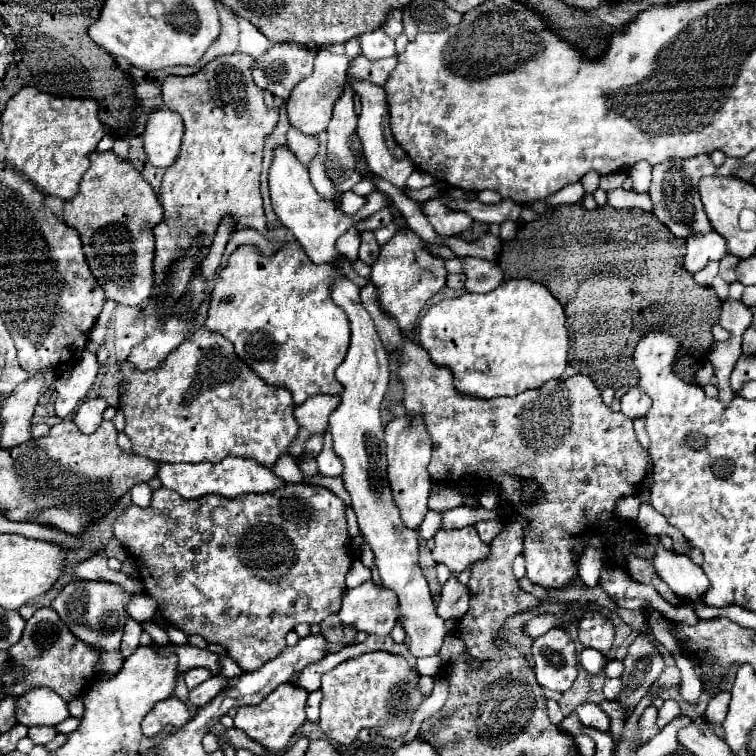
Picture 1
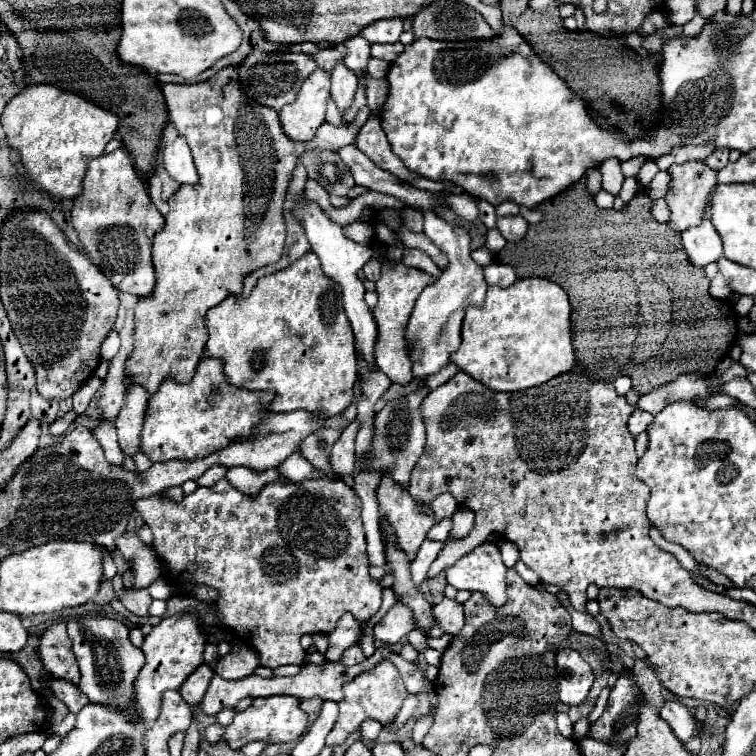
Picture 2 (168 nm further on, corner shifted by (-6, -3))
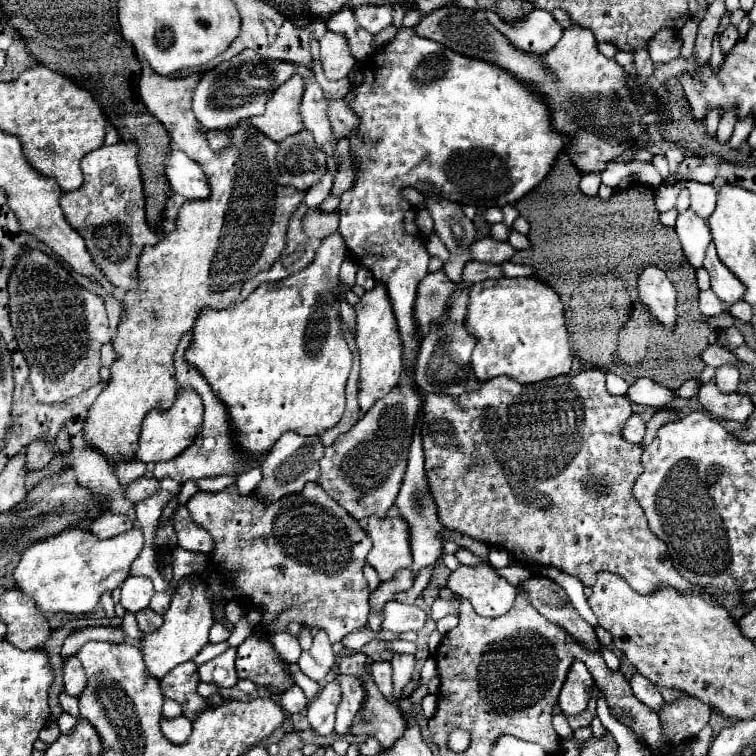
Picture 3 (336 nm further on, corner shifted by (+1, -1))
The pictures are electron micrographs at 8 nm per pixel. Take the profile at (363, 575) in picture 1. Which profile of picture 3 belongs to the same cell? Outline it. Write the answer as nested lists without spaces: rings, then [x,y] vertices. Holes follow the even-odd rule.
[[[371,517],[367,525],[367,537],[373,541],[367,563],[377,571],[381,581],[393,579],[399,569],[411,565],[407,523],[401,517]]]

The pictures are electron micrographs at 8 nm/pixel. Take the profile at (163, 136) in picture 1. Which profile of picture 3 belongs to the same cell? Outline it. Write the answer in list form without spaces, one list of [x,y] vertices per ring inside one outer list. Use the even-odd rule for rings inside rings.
[[[169,151],[167,161],[167,181],[171,191],[187,197],[187,199],[207,199],[209,185],[207,175],[203,173],[201,165],[187,157],[183,151]]]

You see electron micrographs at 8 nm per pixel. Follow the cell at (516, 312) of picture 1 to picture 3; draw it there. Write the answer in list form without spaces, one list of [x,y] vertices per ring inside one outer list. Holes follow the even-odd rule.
[[[533,277],[487,279],[471,287],[467,331],[477,337],[471,367],[481,381],[509,375],[519,383],[539,383],[567,375],[573,351],[567,339],[559,295]]]

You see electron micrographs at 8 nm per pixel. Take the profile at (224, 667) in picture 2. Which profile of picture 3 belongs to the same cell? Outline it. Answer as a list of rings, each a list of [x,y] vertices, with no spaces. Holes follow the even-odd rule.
[[[249,635],[237,647],[237,675],[241,679],[251,679],[257,687],[275,685],[283,693],[295,685],[289,673],[289,661],[285,661],[267,641]]]

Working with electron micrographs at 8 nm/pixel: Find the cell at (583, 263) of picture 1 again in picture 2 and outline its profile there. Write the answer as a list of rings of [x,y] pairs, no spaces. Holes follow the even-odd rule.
[[[578,181],[574,187],[538,205],[538,209],[544,211],[544,219],[530,225],[522,241],[508,241],[496,255],[500,263],[512,265],[520,279],[544,277],[558,283],[568,293],[572,303],[574,353],[584,375],[604,383],[612,383],[616,377],[626,375],[632,379],[632,389],[638,395],[650,393],[658,385],[670,383],[684,373],[710,377],[716,365],[726,357],[738,333],[732,303],[728,305],[726,301],[710,297],[710,281],[704,269],[696,271],[690,265],[678,231],[668,223],[652,219],[650,201],[648,193],[642,191],[620,211],[600,209],[586,193],[584,181]]]

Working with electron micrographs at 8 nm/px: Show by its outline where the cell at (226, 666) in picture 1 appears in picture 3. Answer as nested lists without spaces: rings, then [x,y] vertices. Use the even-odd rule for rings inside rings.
[[[319,631],[315,635],[311,649],[301,653],[297,665],[313,681],[321,681],[327,677],[327,673],[335,665],[335,653],[331,649],[331,643],[329,643],[329,637],[325,631]]]

